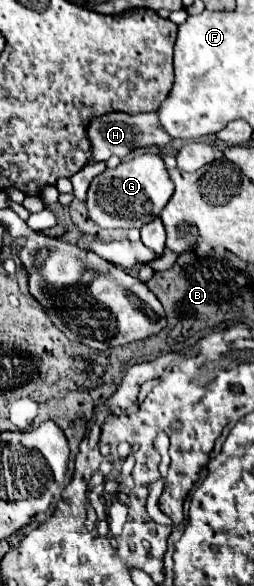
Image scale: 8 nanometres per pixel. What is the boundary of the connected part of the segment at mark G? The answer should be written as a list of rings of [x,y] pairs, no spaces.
[[[141,154],[131,160],[121,162],[117,168],[105,170],[93,178],[93,184],[87,192],[87,210],[89,218],[103,230],[129,230],[141,228],[155,220],[173,194],[173,182],[167,174],[167,168],[157,154]]]

